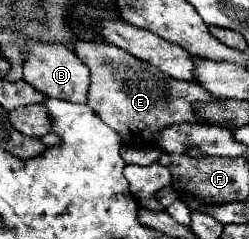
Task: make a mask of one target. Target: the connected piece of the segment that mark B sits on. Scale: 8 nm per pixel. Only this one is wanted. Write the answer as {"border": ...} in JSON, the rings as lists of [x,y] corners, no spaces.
{"border":[[[41,41],[27,43],[29,57],[23,63],[25,81],[33,85],[37,91],[45,93],[53,99],[63,99],[71,103],[87,103],[87,89],[89,89],[89,69],[81,59],[63,45],[49,45]]]}

